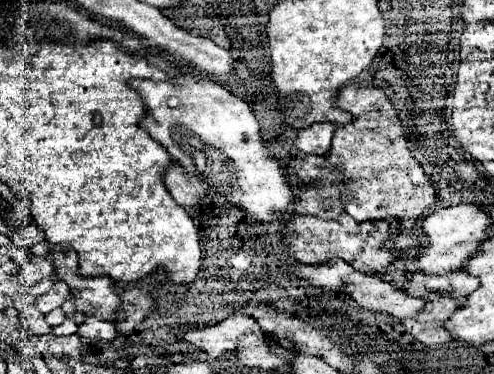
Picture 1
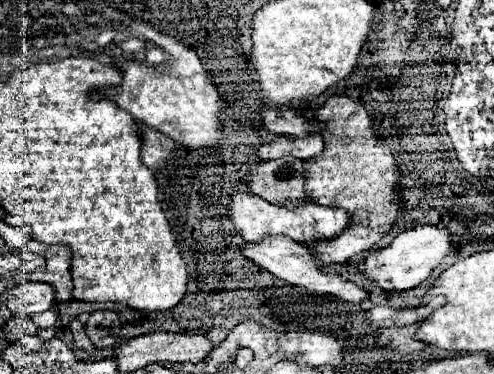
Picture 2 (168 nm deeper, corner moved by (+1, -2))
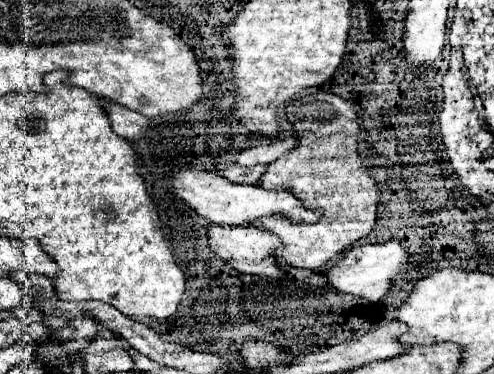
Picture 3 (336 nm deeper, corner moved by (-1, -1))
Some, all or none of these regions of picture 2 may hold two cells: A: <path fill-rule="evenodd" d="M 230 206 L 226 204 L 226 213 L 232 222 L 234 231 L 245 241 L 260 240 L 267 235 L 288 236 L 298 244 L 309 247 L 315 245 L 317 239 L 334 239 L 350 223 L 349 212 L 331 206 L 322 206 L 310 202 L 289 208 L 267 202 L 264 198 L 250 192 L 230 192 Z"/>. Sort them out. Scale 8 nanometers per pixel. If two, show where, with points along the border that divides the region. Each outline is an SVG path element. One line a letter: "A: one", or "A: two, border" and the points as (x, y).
A: one

